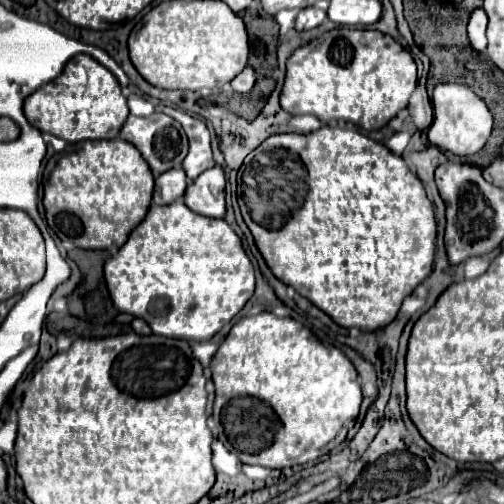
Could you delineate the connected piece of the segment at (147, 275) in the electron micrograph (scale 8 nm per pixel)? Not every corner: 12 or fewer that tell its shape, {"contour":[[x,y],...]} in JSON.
{"contour":[[152,204],[104,278],[158,336],[210,340],[256,290],[226,220]]}

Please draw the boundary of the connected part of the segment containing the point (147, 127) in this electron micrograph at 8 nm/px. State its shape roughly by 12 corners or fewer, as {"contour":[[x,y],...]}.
{"contour":[[128,116],[120,136],[154,176],[182,168],[186,132],[172,116]]}

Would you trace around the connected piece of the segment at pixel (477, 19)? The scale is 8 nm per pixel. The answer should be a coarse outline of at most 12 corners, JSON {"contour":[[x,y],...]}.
{"contour":[[483,8],[470,14],[468,38],[476,52],[487,47],[488,16]]}

